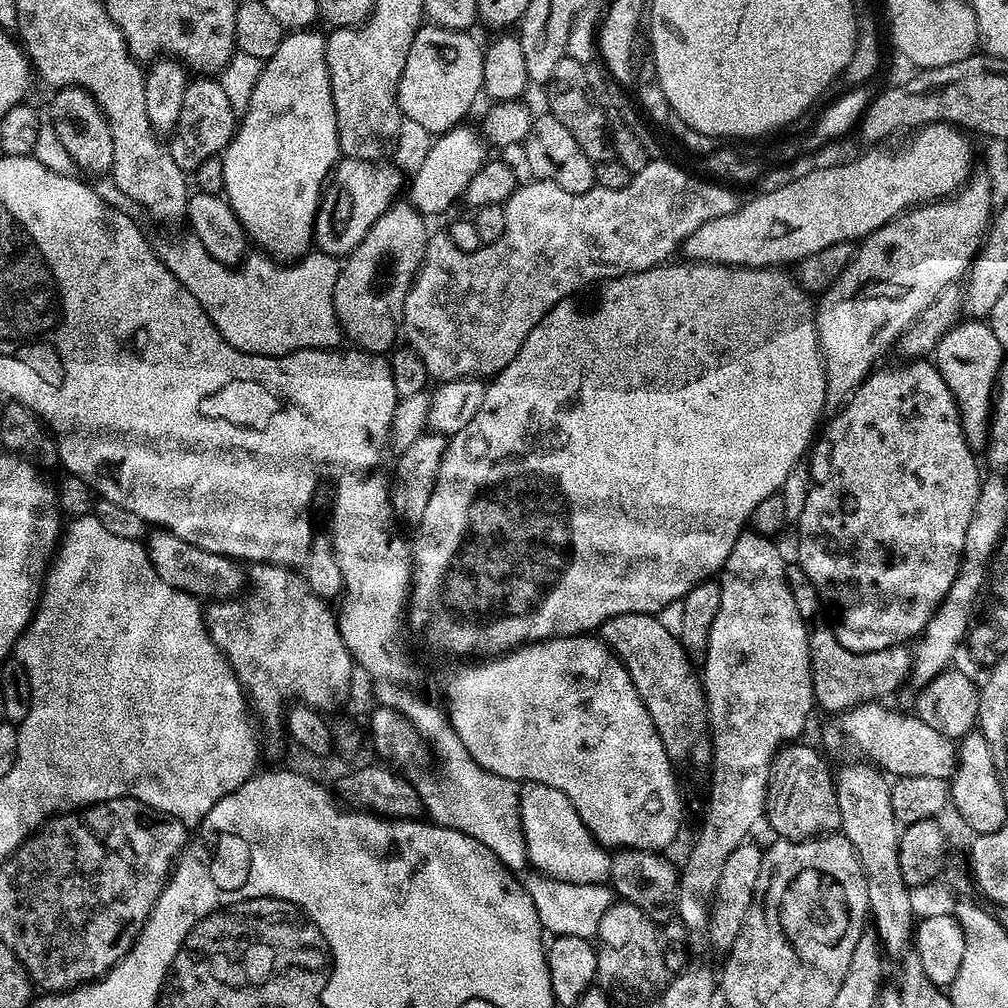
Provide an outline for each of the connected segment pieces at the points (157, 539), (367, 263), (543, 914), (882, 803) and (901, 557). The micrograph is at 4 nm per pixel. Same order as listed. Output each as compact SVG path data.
M153 529L146 538L145 548L151 564L164 582L175 589L190 593L197 598L218 601L233 599L246 586L246 572L237 561L231 557L214 554L212 551L202 550L178 538L173 532L164 529Z
M397 199L343 261L334 286L334 308L343 335L347 339L349 336L357 349L384 354L397 343L396 336L398 340L404 322L404 303L424 265L430 239L430 231L424 224L427 224L425 217L418 209L407 199Z
M529 871L522 883L526 894L530 894L530 902L534 902L534 910L538 910L540 927L552 936L577 936L592 938L597 935L599 922L608 907L614 903L614 893L608 884L575 884L562 882L542 872Z
M871 762L844 764L834 772L839 831L854 846L860 865L868 879L868 910L876 936L889 957L903 957L909 951L912 940L912 896L908 883L902 878L902 866L898 866L898 842L901 825L894 818L894 806L890 806L892 784L889 777Z
M928 358L900 363L904 364L896 364L893 368L877 367L856 387L856 391L852 393L847 403L837 411L841 412L829 424L827 421L823 425L822 431L815 437L806 460L808 477L812 480L813 486L806 494L806 506L802 506L802 514L798 521L800 537L796 540L794 560L804 571L806 578L814 582L817 597L823 603L825 600L826 603L832 604L832 616L836 619L834 631L838 642L842 642L846 650L855 652L877 652L883 648L893 648L896 644L904 644L908 639L911 641L919 637L924 631L937 606L946 598L960 569L960 560L964 556L966 530L970 526L970 518L974 514L974 506L978 502L982 483L980 468L976 465L977 453L966 442L956 399L950 386L936 369L935 363Z

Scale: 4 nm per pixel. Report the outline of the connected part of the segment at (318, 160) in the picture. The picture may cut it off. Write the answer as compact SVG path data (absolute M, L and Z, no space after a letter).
M292 30L287 33L282 42L282 46L278 46L278 50L274 50L274 54L269 60L264 61L264 69L262 74L258 78L258 86L254 86L254 94L250 94L250 106L248 111L243 113L239 117L238 127L236 129L236 135L232 141L229 142L227 148L224 149L222 153L222 159L224 162L223 169L225 171L226 182L224 183L223 195L228 198L233 198L232 196L252 196L252 200L256 204L264 204L264 248L263 251L267 255L281 261L281 262L295 262L300 259L301 256L307 256L310 249L314 244L314 233L316 231L316 213L320 211L320 202L322 199L322 193L326 188L326 181L331 177L334 170L331 168L324 168L324 71L328 69L326 66L326 36L322 31L316 32L317 30Z

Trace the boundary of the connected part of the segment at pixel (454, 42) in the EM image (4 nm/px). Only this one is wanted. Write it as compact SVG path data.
M423 25L410 46L406 67L399 80L399 108L405 119L420 123L433 135L457 127L483 91L483 47L467 31Z

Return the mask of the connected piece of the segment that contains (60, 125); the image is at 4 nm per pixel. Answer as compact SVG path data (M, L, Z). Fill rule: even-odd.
M58 88L51 93L47 115L58 134L62 146L74 158L81 173L89 172L95 178L111 173L114 162L114 134L110 134L110 122L98 106L98 102L85 88ZM104 172L104 173L103 173Z

